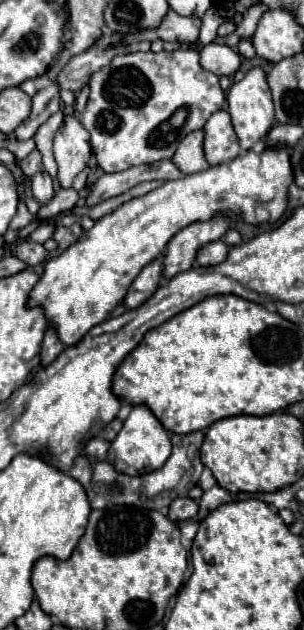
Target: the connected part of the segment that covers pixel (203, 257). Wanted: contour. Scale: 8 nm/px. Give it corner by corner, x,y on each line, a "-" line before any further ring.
216,240
200,248
200,252
196,254
196,262
200,266
214,266
214,264
224,262
226,256
228,256
228,246
222,240

